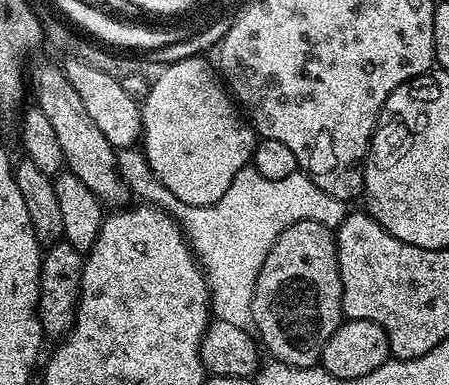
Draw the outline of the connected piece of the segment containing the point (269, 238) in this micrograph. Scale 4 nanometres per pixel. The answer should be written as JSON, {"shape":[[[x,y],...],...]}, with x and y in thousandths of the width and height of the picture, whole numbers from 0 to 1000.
{"shape":[[[265,387],[261,405],[263,444],[296,512],[370,548],[403,584],[405,605],[414,610],[414,626],[423,631],[423,644],[459,714],[474,823],[508,831],[508,842],[526,842],[526,852],[537,857],[566,857],[566,740],[624,603],[668,571],[695,571],[751,592],[775,553],[773,527],[748,509],[731,509],[731,499],[722,499],[713,478],[693,468],[688,452],[666,447],[633,457],[633,468],[588,468],[588,457],[570,447],[563,426],[526,447],[526,468],[517,468],[508,499],[499,499],[499,509],[490,509],[481,530],[421,535],[392,519],[392,509],[383,509],[383,499],[374,499],[374,488],[356,478],[347,447],[339,447],[339,436],[325,423],[325,403],[314,387]]]}

